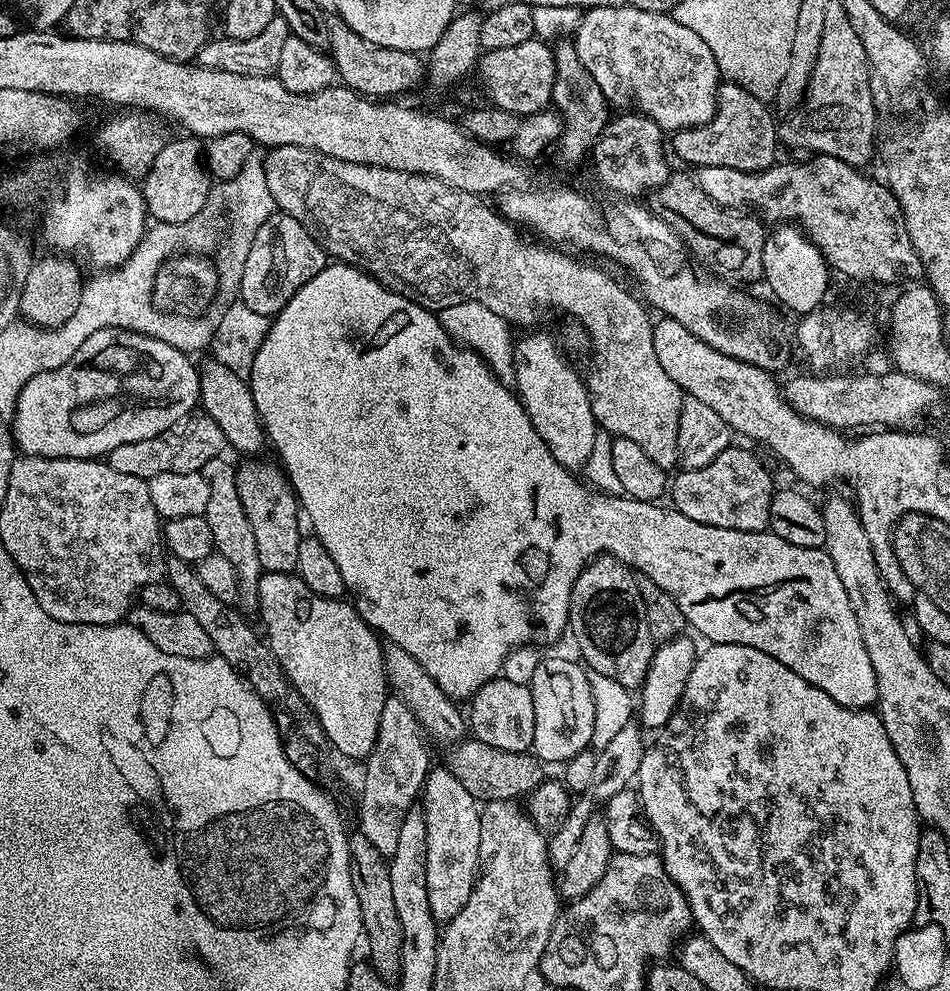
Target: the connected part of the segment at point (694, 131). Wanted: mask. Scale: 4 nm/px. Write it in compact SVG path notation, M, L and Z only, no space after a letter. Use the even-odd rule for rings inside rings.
M729 82L721 83L714 116L696 128L673 131L670 136L671 155L676 155L678 159L685 160L696 168L730 166L730 170L765 172L778 160L778 120L776 124L775 118L772 117L773 109L768 107L765 101L759 100L742 86Z

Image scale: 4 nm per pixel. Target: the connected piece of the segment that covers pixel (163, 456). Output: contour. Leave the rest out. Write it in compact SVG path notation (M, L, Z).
M196 410L178 418L174 426L170 426L154 438L146 438L142 442L126 442L126 446L110 450L106 463L119 473L150 481L154 478L154 474L199 472L202 466L206 466L206 462L210 462L210 458L221 455L225 448L224 435L222 430L218 430L218 422L204 415L203 411Z

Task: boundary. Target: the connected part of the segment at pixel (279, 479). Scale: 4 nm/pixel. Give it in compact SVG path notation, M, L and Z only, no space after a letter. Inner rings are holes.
M248 458L244 465L236 468L238 482L238 498L242 498L242 510L246 510L246 518L250 518L250 530L254 530L254 543L258 545L258 562L264 572L295 573L298 562L298 546L302 539L300 520L302 524L302 509L300 501L296 499L296 492L292 488L288 477L284 475L283 467L279 463L263 464L260 458Z

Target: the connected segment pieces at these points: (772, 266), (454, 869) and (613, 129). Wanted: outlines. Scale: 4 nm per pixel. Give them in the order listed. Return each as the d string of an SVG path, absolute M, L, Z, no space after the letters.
M776 226L764 241L764 274L772 292L795 314L816 311L825 303L830 269L824 256L809 242L808 237L795 226Z
M433 767L422 789L426 822L426 886L437 922L452 920L470 898L480 867L481 805L447 767Z
M624 110L619 114L621 116L613 115L609 119L593 142L590 153L592 168L610 191L617 192L620 196L643 197L655 188L660 188L670 175L666 132L650 117L641 115L638 111Z

